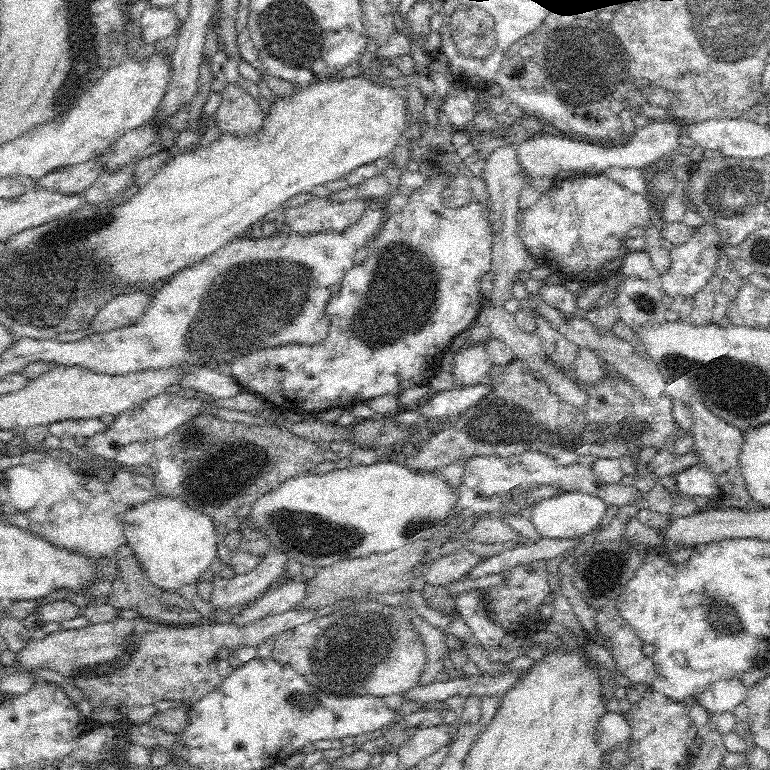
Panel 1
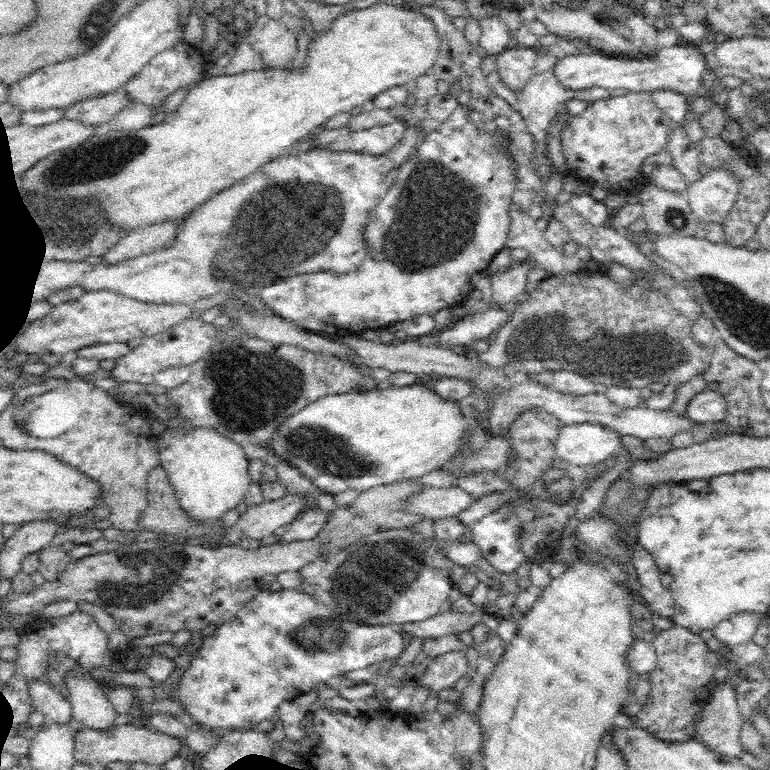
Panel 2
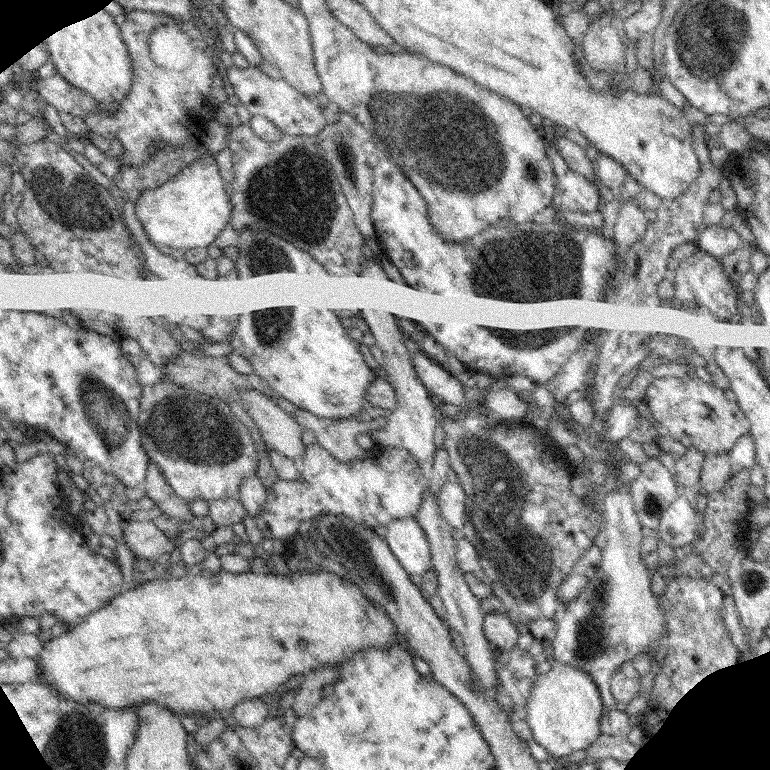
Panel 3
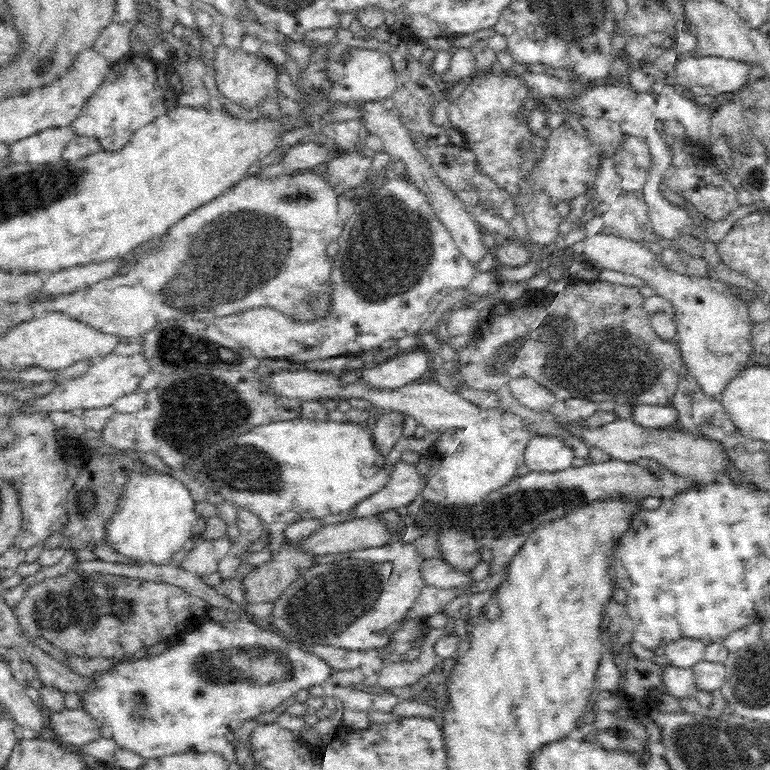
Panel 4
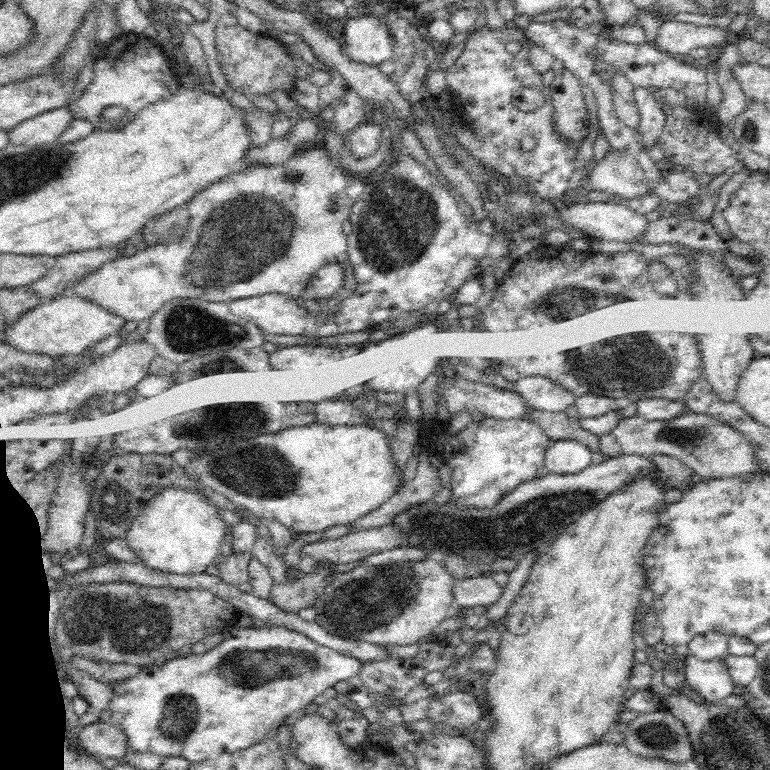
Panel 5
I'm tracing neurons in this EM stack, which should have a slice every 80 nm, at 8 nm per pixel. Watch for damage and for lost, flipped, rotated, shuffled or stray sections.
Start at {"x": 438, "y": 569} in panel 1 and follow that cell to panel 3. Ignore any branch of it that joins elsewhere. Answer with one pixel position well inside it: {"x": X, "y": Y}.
{"x": 280, "y": 431}

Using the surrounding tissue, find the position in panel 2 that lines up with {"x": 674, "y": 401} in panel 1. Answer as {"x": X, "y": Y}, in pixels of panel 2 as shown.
{"x": 693, "y": 329}

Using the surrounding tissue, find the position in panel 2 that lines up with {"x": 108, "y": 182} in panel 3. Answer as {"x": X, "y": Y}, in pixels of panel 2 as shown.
{"x": 136, "y": 537}

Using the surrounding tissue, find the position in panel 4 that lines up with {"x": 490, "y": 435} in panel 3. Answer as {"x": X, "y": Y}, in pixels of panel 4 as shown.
{"x": 482, "y": 348}

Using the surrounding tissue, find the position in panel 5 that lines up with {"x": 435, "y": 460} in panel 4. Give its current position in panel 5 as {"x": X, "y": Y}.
{"x": 463, "y": 453}

